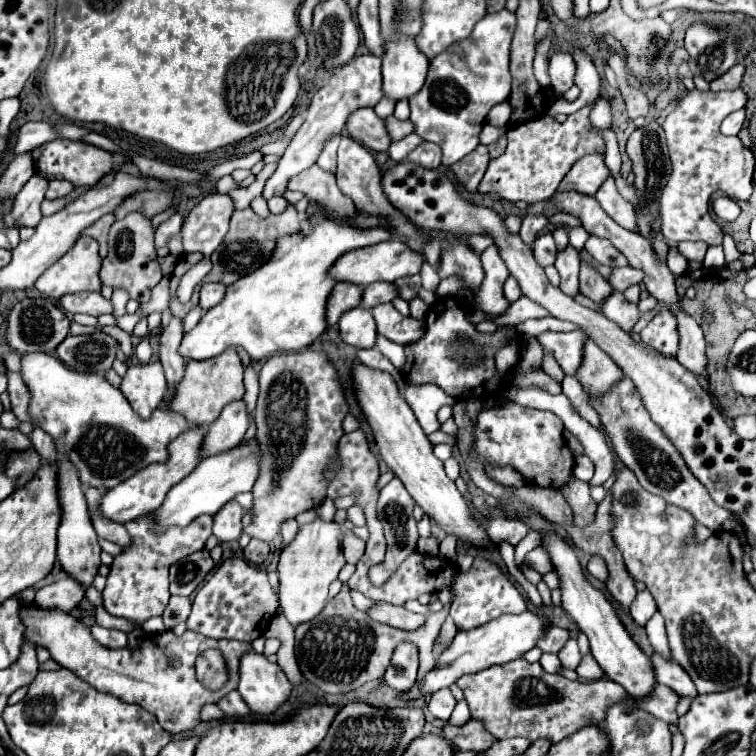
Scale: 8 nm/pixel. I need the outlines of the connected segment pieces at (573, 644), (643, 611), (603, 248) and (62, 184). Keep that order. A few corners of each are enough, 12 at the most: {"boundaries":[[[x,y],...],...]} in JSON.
{"boundaries":[[[569,639],[558,657],[565,668],[576,670],[582,658],[577,641]],[[648,589],[638,591],[630,615],[644,627],[654,613],[656,601]],[[590,237],[584,247],[598,263],[628,265],[626,257],[608,241]],[[64,179],[50,181],[46,199],[60,199],[76,189]]]}

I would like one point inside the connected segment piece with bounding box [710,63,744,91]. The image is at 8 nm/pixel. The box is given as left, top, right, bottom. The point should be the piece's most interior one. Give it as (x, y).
(731, 80)

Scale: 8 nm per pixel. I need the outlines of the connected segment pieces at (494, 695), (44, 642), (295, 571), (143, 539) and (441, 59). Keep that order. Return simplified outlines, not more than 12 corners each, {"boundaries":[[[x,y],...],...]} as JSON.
{"boundaries":[[[524,659],[460,677],[498,739],[558,743],[628,699]],[[20,601],[24,639],[102,693],[192,731],[216,693],[196,657],[216,647],[230,677],[252,651],[170,629],[108,649],[72,613]],[[302,525],[278,561],[282,615],[322,613],[344,567],[340,525]],[[212,515],[134,543],[114,557],[102,607],[144,623],[170,599],[168,567],[204,549]],[[486,15],[410,97],[444,167],[510,97],[516,15]]]}

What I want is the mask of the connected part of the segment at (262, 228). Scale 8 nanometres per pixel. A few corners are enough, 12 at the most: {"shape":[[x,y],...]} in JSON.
{"shape":[[234,211],[204,283],[232,285],[272,257],[278,237],[300,231],[280,215]]}

